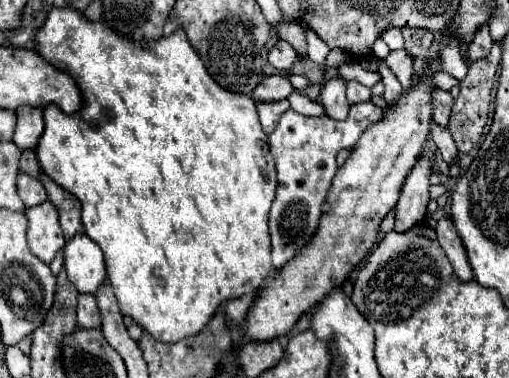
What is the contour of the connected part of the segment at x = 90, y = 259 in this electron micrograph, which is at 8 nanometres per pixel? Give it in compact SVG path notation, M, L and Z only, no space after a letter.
M77 233L67 241L63 249L63 267L79 293L95 293L107 277L101 247L85 233Z

